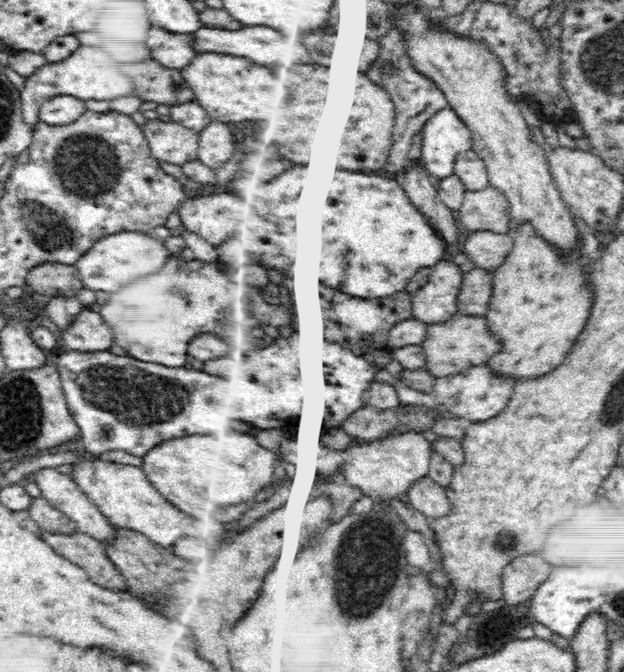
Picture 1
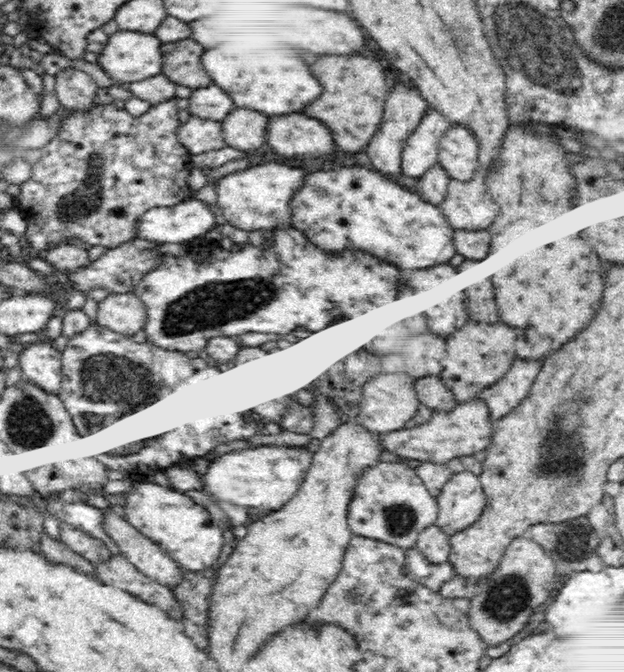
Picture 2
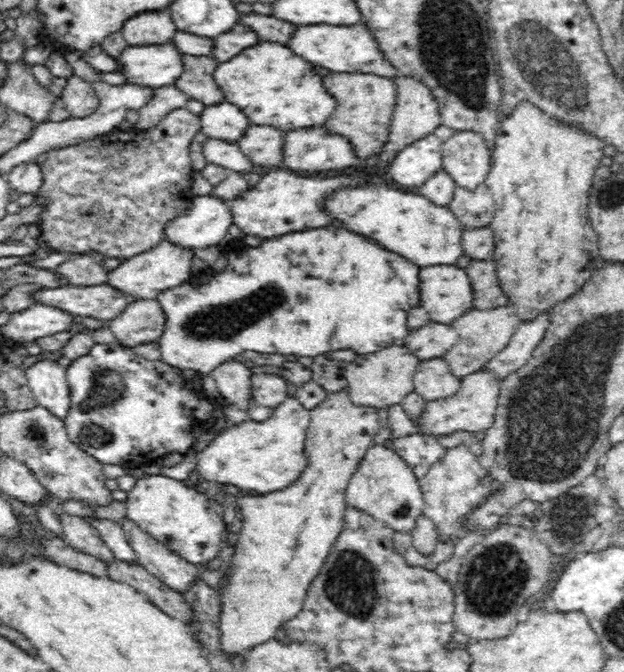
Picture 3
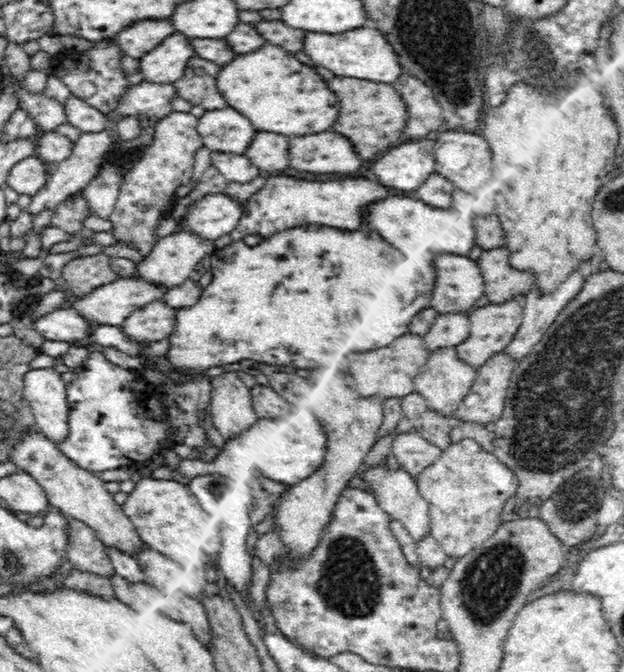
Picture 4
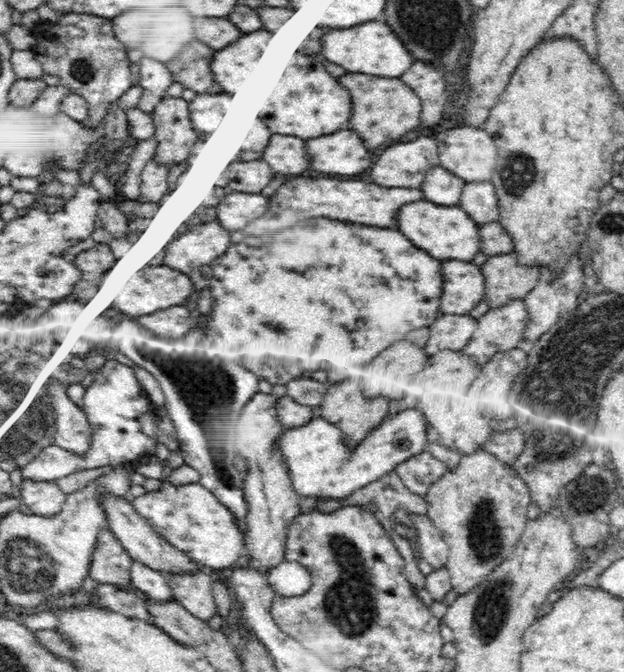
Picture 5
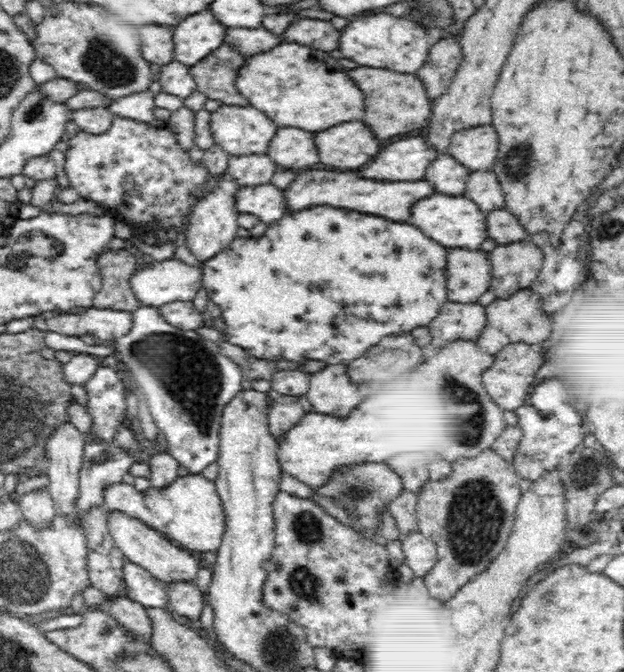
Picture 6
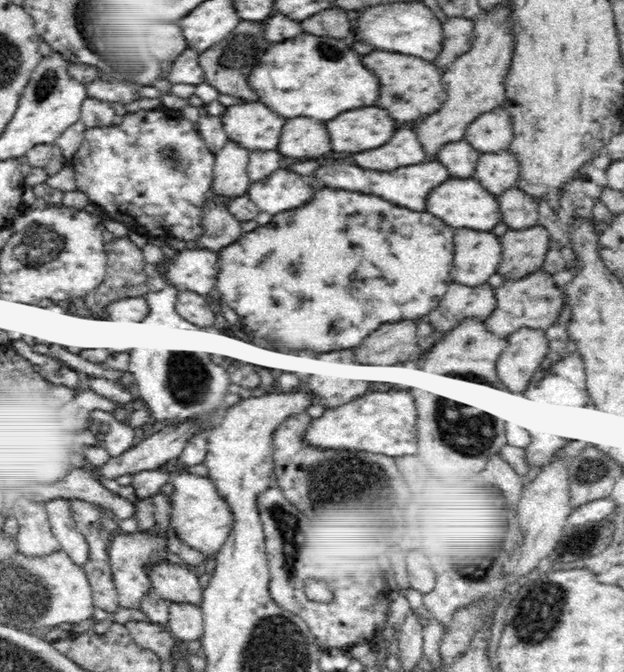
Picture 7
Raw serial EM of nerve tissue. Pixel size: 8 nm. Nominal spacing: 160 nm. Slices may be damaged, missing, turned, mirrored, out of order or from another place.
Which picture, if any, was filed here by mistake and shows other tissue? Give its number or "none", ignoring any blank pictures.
none

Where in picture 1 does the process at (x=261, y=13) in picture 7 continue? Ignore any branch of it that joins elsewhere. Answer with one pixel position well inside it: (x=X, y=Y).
(x=172, y=11)

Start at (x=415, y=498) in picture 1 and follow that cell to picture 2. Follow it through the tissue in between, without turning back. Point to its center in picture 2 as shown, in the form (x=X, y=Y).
(x=436, y=544)

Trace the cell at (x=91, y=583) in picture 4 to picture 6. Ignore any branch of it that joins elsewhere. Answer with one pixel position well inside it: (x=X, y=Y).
(x=133, y=616)

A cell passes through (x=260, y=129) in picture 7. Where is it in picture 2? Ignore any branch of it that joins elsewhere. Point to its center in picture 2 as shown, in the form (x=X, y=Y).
(x=207, y=101)

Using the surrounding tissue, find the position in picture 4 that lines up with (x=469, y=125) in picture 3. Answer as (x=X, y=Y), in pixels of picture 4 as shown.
(x=464, y=130)

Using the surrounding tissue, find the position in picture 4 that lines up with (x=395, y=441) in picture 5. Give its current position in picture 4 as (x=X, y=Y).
(x=387, y=430)

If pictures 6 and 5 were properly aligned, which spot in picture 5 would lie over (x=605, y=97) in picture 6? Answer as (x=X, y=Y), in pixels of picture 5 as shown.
(x=604, y=102)

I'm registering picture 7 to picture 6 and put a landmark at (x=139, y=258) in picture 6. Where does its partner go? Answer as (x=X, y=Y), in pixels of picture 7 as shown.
(x=141, y=249)

